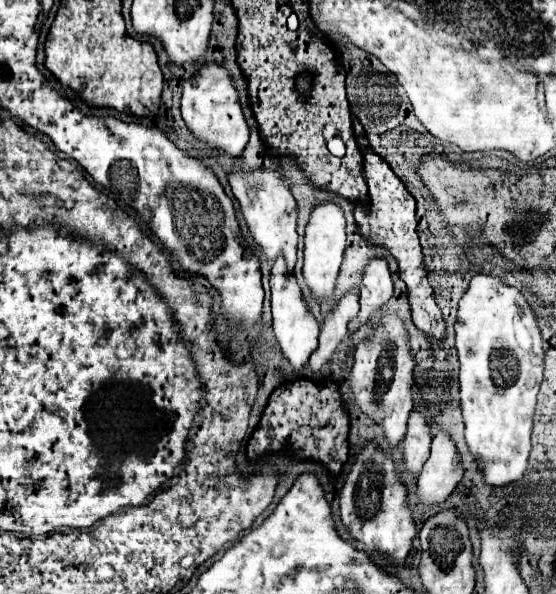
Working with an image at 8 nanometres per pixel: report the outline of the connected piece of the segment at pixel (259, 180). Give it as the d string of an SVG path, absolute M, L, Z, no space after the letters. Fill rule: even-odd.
M265 170L251 174L231 174L229 184L261 256L269 262L275 262L277 258L285 258L287 270L293 272L295 250L297 250L297 230L295 230L297 206L295 206L295 198L289 192L289 182L281 180L279 174Z

